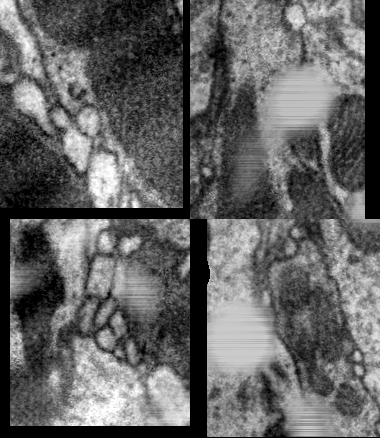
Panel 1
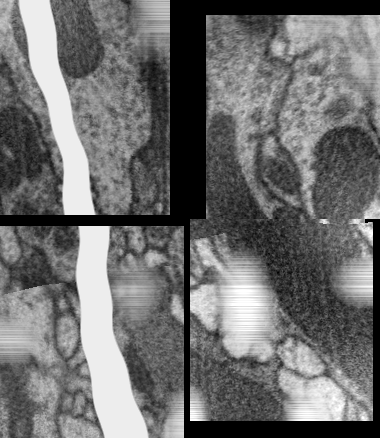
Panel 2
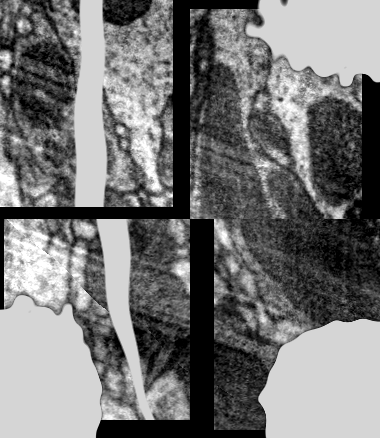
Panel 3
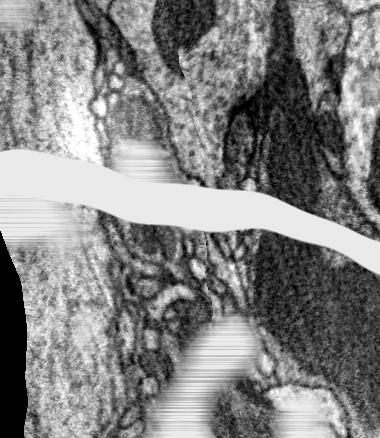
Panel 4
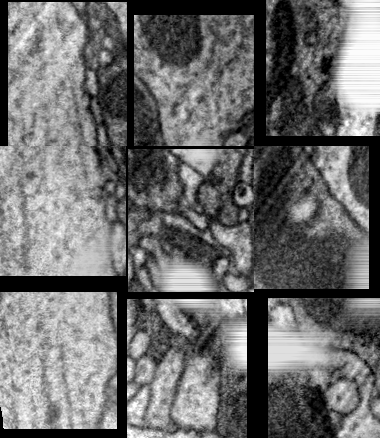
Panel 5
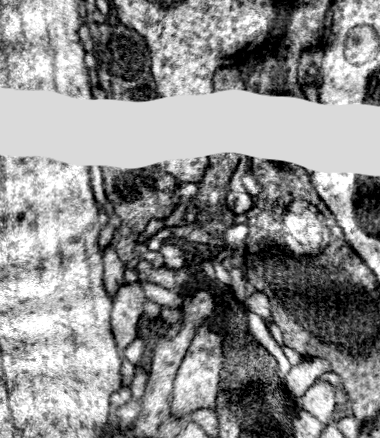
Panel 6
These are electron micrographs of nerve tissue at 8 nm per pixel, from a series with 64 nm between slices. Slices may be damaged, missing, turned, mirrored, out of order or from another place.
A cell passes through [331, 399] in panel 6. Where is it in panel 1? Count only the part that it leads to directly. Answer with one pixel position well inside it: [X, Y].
[104, 183]

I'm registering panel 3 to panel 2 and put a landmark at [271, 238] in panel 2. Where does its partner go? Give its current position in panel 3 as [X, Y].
[285, 222]

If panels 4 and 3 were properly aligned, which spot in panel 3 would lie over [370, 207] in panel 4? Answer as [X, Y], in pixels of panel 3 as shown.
[312, 194]

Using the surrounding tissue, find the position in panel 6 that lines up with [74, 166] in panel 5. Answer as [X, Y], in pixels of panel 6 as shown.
[68, 205]

